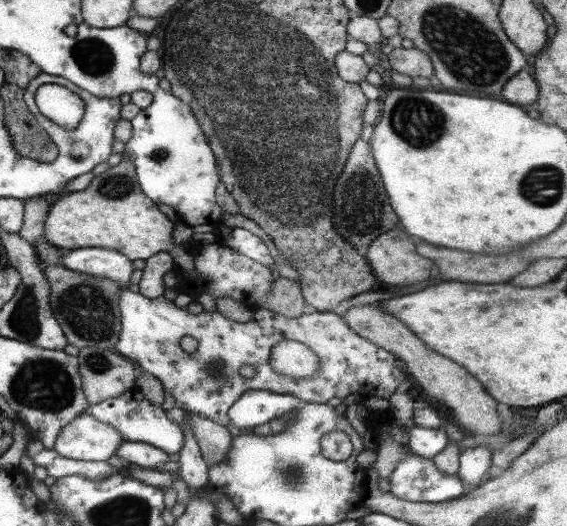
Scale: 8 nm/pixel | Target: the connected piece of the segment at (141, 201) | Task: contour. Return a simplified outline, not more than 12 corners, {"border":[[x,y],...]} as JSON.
{"border":[[121,160],[53,202],[42,237],[58,249],[167,251],[174,224]]}

